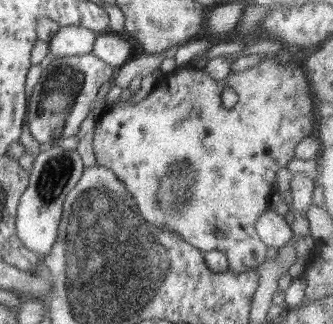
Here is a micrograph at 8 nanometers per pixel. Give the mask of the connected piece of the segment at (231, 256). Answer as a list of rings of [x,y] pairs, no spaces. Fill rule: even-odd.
[[[270,59],[262,61],[260,64],[250,67],[239,73],[230,72],[225,84],[218,84],[204,70],[192,67],[180,66],[170,74],[162,74],[155,82],[151,93],[138,103],[126,101],[120,106],[108,109],[95,121],[95,131],[93,134],[93,151],[96,164],[109,168],[125,184],[125,189],[131,194],[131,198],[141,210],[141,216],[150,225],[158,229],[168,229],[168,231],[178,232],[178,235],[188,242],[188,244],[198,248],[203,253],[209,251],[222,251],[228,257],[229,269],[236,273],[248,273],[251,269],[260,267],[266,261],[268,248],[260,240],[256,232],[256,221],[258,217],[268,209],[268,201],[274,191],[276,184],[276,172],[284,168],[295,157],[297,144],[309,135],[316,133],[317,100],[309,88],[309,81],[303,68],[294,68],[286,61]],[[225,86],[233,88],[238,94],[238,102],[232,108],[225,108],[222,105],[221,92]]]

